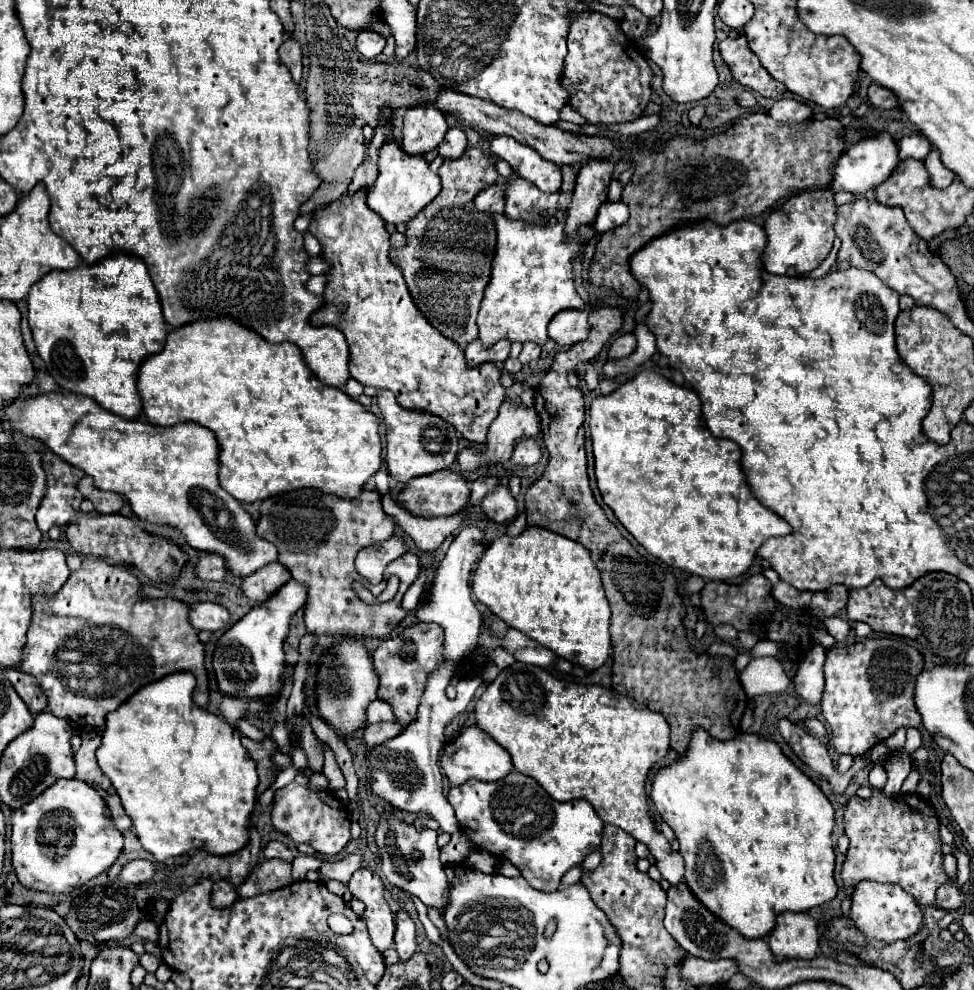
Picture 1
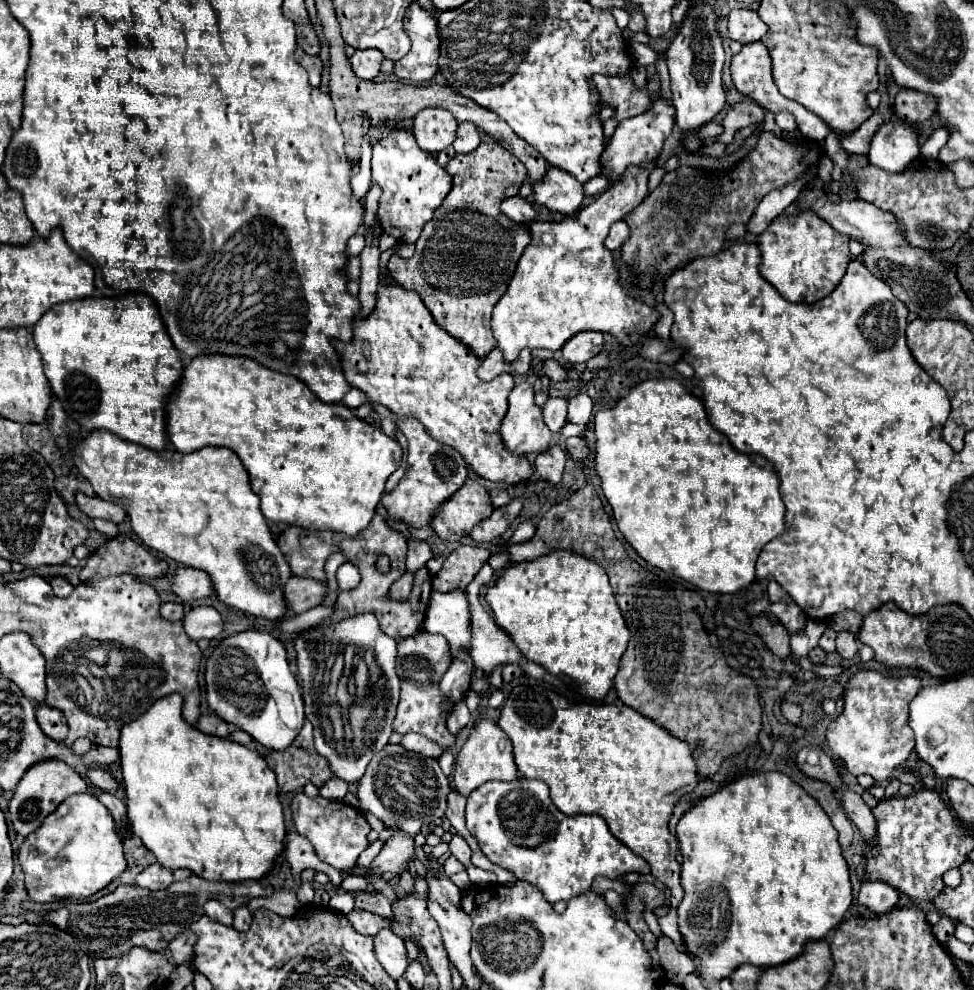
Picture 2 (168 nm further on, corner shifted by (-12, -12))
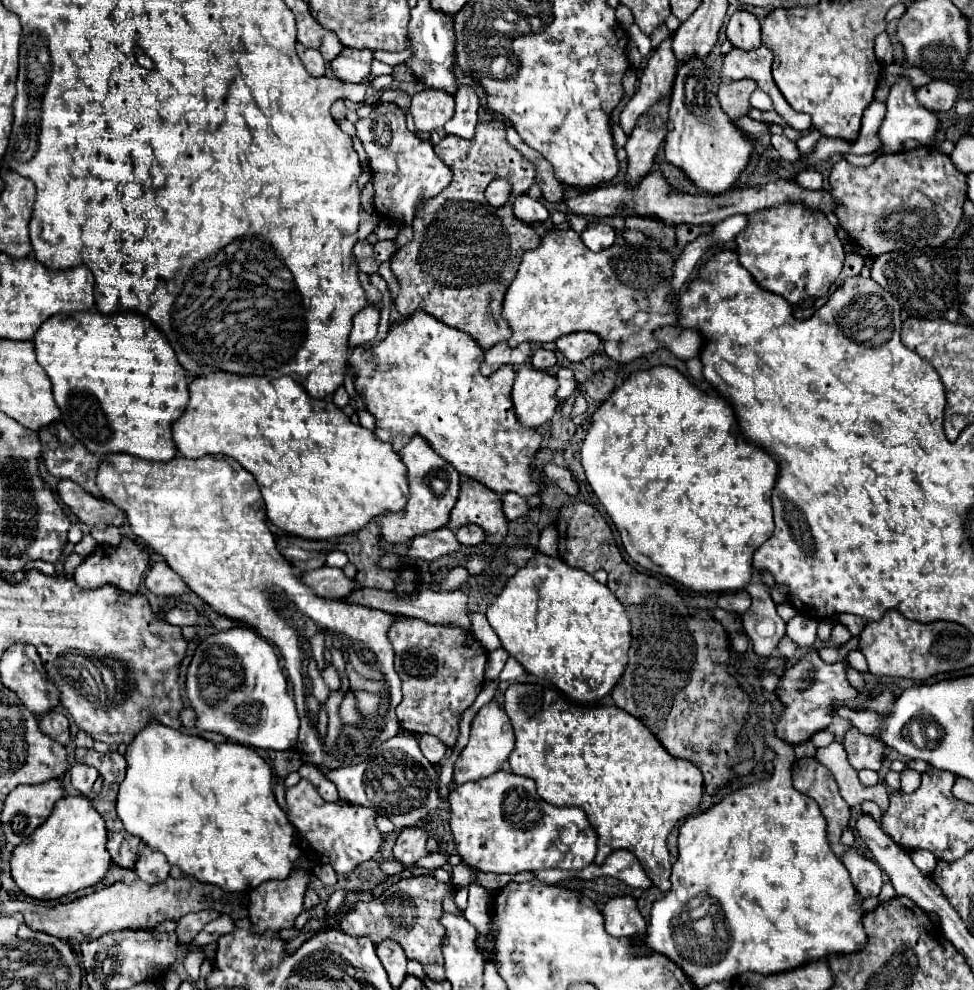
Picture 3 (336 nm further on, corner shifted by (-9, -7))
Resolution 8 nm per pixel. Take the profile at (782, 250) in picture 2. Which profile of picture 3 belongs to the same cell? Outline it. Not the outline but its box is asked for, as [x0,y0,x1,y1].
[736,205,844,305]

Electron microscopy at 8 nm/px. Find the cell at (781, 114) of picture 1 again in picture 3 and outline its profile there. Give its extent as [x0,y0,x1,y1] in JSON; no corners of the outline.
[752,89,774,111]

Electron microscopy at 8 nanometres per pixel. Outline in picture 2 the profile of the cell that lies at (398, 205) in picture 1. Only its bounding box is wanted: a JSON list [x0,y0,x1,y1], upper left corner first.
[371,130,451,242]

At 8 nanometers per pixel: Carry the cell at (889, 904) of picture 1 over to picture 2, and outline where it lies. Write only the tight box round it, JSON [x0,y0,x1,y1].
[859,880,899,914]

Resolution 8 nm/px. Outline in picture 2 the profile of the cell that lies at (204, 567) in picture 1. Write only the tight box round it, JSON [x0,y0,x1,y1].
[171,566,213,602]

